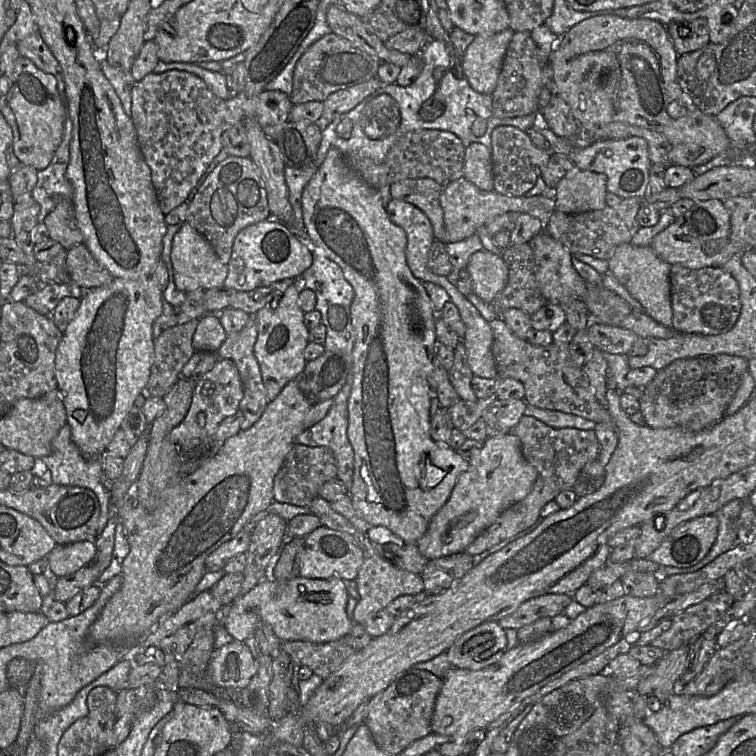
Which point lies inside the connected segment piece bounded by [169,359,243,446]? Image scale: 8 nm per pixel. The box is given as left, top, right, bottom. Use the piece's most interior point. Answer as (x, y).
(216, 396)

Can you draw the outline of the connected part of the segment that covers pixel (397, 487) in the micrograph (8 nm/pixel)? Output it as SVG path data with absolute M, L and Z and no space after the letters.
M334 147L329 148L324 161L305 186L301 200L303 222L308 238L315 246L323 249L328 259L341 267L345 279L351 284L354 291L354 297L350 306L351 322L355 332L352 351L353 382L348 399L347 428L347 435L354 451L354 474L352 486L349 490L352 506L370 525L384 526L399 536L405 543L416 544L427 531L433 516L447 502L459 475L469 467L468 459L459 455L449 444L433 441L430 435L432 418L430 415L430 405L433 390L429 385L428 377L434 368L434 358L438 345L436 338L436 320L438 314L434 310L432 301L422 284L423 282L412 274L407 265L407 235L405 231L389 218L379 189L370 186L354 173L347 166L344 156L338 149Z

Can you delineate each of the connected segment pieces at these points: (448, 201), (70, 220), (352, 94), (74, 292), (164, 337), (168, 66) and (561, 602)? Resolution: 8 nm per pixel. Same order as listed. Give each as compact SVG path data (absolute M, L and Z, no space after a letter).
M464 177L450 182L443 188L440 195L440 204L444 213L446 234L443 242L445 243L463 241L476 234L479 228L487 225L497 216L508 212L526 213L539 218L544 222L546 229L548 218L555 209L553 191L533 197L512 197L494 190L480 190Z
M62 199L46 216L44 224L49 237L60 243L66 250L83 243L83 235L78 228L72 201Z
M374 77L361 84L330 94L323 101L323 113L320 123L328 124L339 115L350 111L382 85L384 85L383 82L378 77Z
M73 280L60 284L43 285L23 302L36 312L51 316L58 303L65 297L81 298L85 291Z
M192 319L164 329L154 339L154 362L150 378L141 393L146 399L163 398L180 378L182 368L196 352L192 338L198 322L199 319Z
M158 61L153 73L163 73L170 70L181 70L192 73L201 78L215 96L223 100L229 99L230 91L227 85L227 77L223 72L213 72L199 67L195 63L163 62Z
M545 594L522 603L512 614L498 621L503 629L518 630L536 620L563 613L573 600L571 594Z

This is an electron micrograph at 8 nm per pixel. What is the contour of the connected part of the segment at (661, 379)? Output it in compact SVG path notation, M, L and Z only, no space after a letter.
M729 354L675 360L644 388L639 399L644 425L701 431L716 424L724 417L747 371L747 359Z

